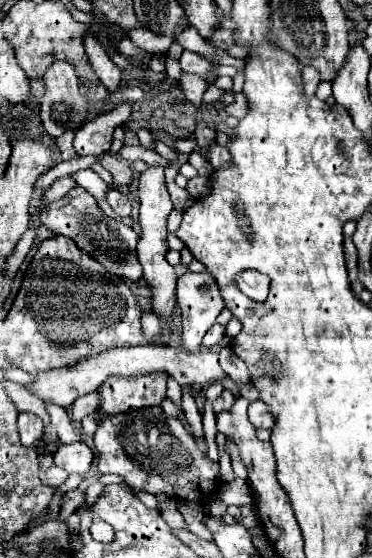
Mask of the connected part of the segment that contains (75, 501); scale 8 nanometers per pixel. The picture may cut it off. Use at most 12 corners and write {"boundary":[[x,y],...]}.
{"boundary":[[79,488],[61,496],[59,520],[69,516],[83,504],[85,494]]}

